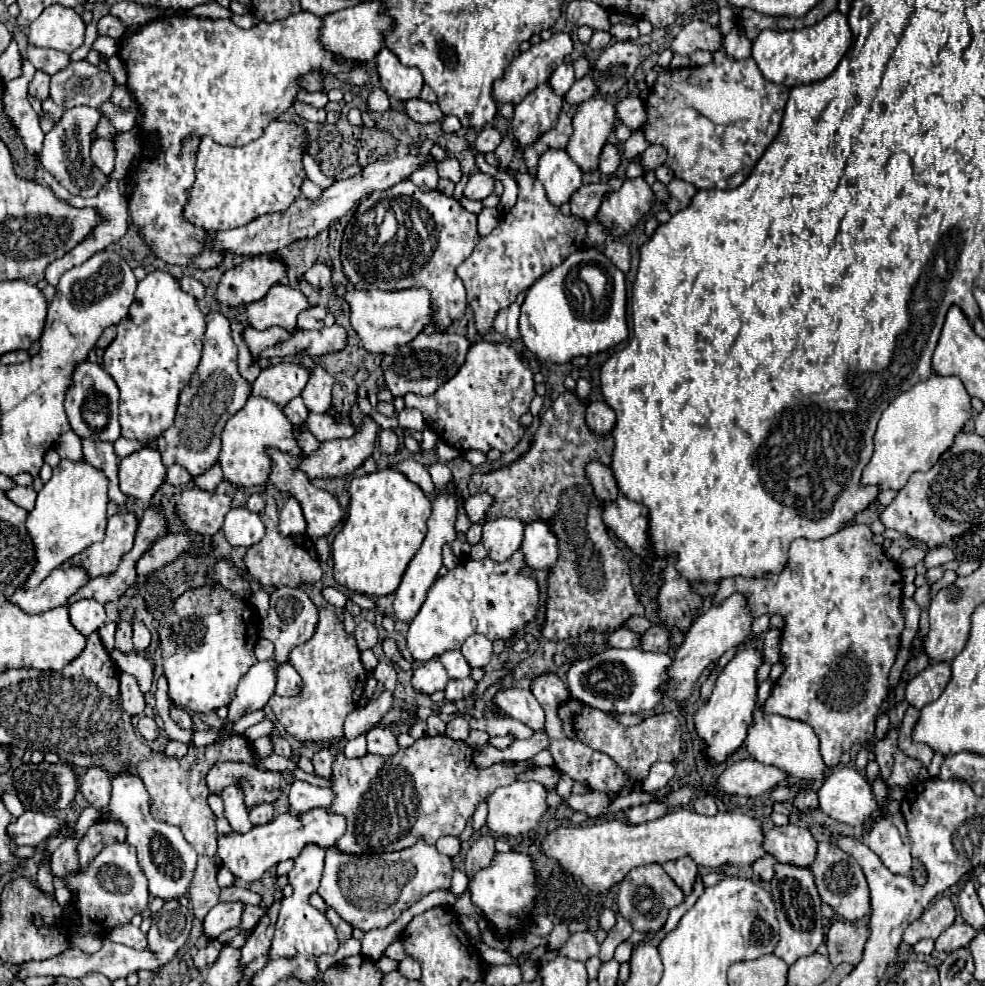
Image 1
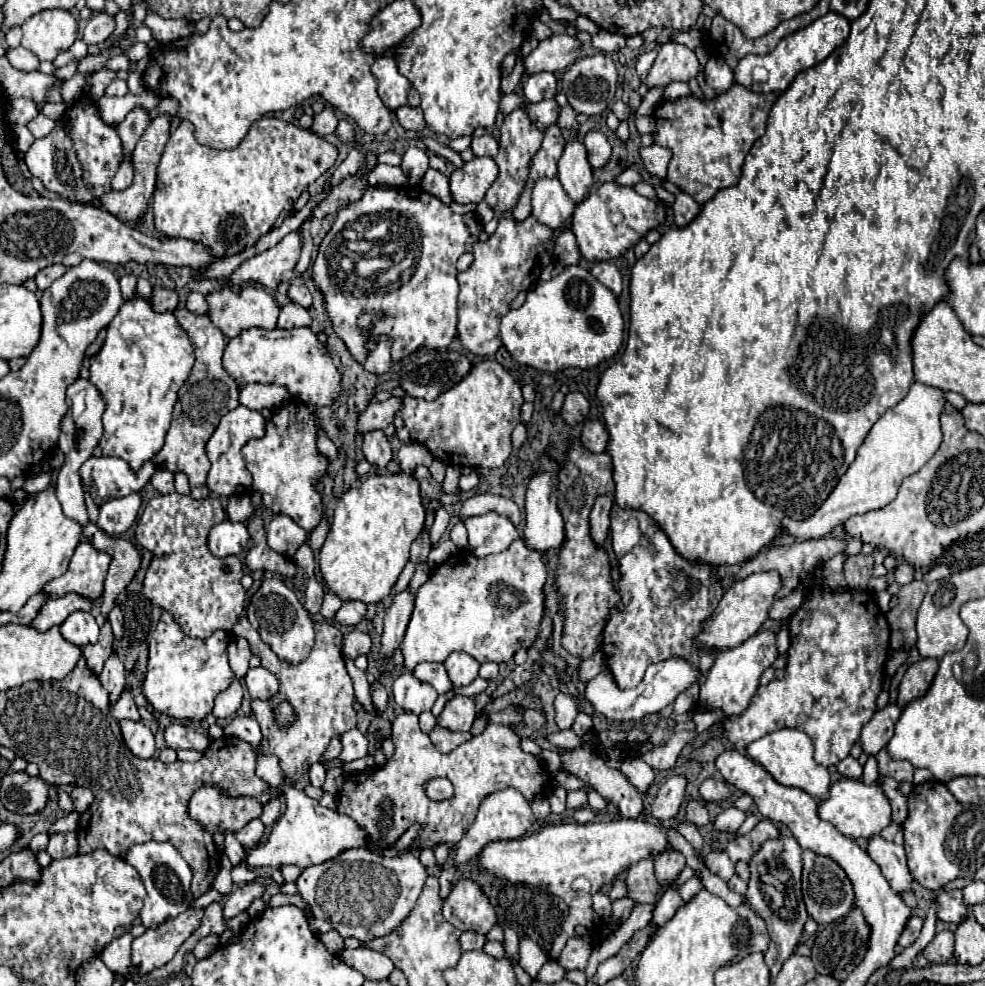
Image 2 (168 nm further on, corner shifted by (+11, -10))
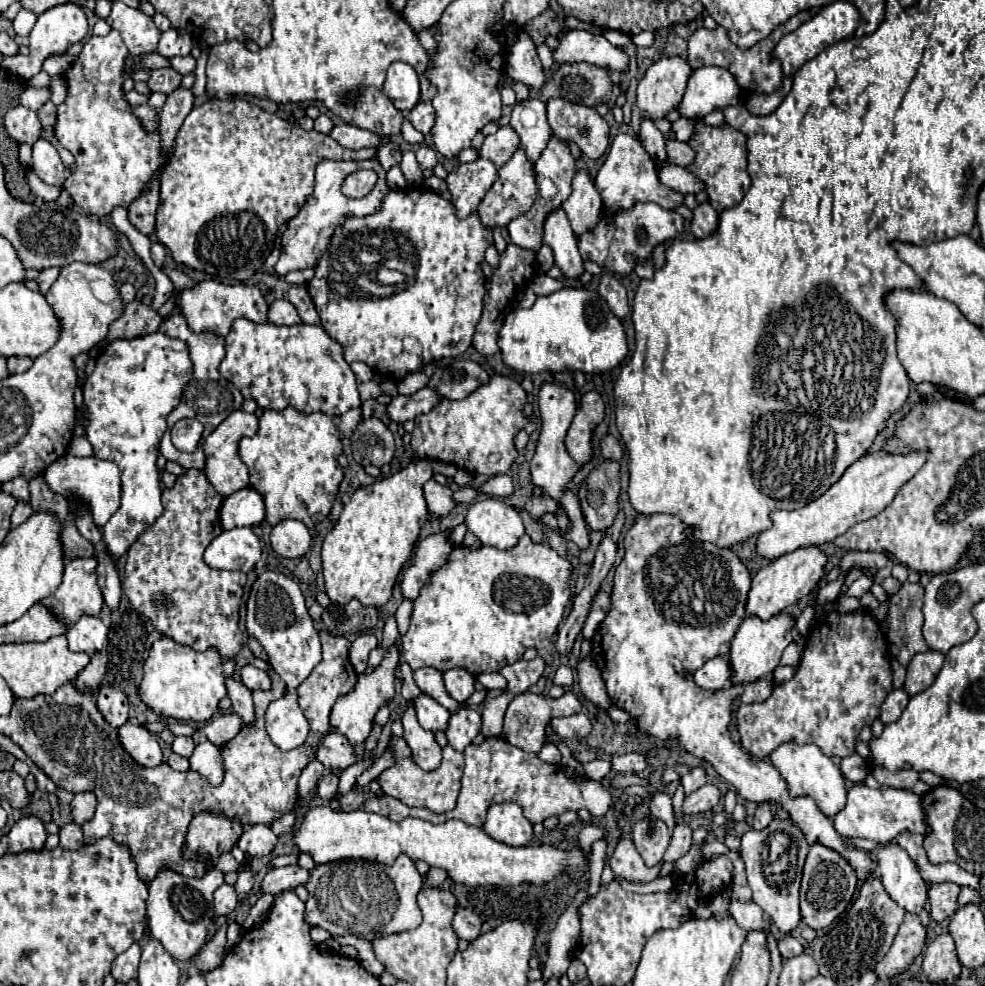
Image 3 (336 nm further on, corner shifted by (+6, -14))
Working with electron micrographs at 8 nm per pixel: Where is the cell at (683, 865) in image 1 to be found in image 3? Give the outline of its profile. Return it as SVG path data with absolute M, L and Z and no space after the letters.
M679 823L673 829L673 837L671 837L669 849L663 855L663 863L675 863L677 859L681 859L691 849L691 845L693 845L691 835L693 835L691 827L687 823Z

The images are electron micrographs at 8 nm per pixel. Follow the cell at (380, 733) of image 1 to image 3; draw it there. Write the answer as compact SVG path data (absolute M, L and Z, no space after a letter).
M331 731L321 739L321 745L317 749L317 759L329 767L329 769L347 769L349 765L357 763L355 747L349 743L349 739L337 731Z

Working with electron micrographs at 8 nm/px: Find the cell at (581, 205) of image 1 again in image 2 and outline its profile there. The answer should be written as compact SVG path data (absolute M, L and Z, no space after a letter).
M626 168L622 171L614 180L619 185L634 186L639 182L642 182L642 176L635 170Z

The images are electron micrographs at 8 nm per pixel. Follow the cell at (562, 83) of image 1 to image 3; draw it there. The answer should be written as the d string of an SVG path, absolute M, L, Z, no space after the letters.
M521 31L521 39L517 43L513 43L507 49L507 75L515 81L525 83L529 89L543 89L547 77L545 77L545 69L535 53L535 43L533 39Z

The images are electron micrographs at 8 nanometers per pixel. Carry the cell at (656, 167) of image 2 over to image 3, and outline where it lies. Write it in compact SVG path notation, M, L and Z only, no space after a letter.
M667 137L665 141L667 141L665 143L665 147L667 147L667 163L687 167L693 161L695 153L691 151L691 147L687 143L681 143L681 141L671 139L671 137Z

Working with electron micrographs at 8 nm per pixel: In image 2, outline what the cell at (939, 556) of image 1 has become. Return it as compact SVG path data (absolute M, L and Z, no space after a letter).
M906 561L898 563L896 569L894 569L894 579L896 579L896 583L900 583L900 585L910 583L910 581L914 579L914 567L912 567L910 563L906 563Z

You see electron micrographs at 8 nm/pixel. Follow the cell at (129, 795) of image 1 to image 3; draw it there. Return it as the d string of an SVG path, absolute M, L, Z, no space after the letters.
M161 867L155 879L147 883L149 887L149 905L147 905L147 919L151 937L161 941L161 945L171 953L175 959L191 959L199 953L201 945L205 943L207 927L213 923L213 893L223 883L223 873L219 869L209 871L203 879L189 879L169 867Z

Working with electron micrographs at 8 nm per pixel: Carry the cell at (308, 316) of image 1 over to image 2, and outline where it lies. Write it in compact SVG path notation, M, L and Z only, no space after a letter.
M288 303L284 307L280 307L280 315L278 315L278 327L280 329L292 329L292 327L310 327L310 313L296 305L296 303Z

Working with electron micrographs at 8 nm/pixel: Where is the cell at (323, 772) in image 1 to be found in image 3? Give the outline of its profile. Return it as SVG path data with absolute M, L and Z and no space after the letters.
M327 771L327 775L323 775L317 783L317 793L323 801L331 801L337 795L337 785L339 785L339 777L331 771Z

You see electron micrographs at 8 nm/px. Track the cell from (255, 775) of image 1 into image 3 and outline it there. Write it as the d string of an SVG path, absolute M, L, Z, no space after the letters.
M201 811L193 817L187 831L187 857L195 857L197 853L209 855L209 869L219 859L219 853L231 851L231 847L239 841L243 833L243 825L227 819L221 813Z

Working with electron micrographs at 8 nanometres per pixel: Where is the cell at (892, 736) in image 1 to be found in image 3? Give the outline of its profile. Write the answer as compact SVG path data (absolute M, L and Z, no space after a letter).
M903 689L891 691L891 695L885 699L885 703L881 707L881 715L879 715L879 719L883 721L883 725L895 723L901 717L903 709L907 707L907 703L909 703L909 695Z

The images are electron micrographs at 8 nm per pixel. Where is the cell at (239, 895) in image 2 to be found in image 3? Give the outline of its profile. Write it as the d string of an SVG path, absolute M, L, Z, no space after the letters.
M287 865L287 867L281 867L281 869L271 869L261 885L259 885L259 893L265 895L265 893L271 893L271 895L279 895L287 889L295 889L297 885L305 885L309 879L309 871L297 867L297 865Z

